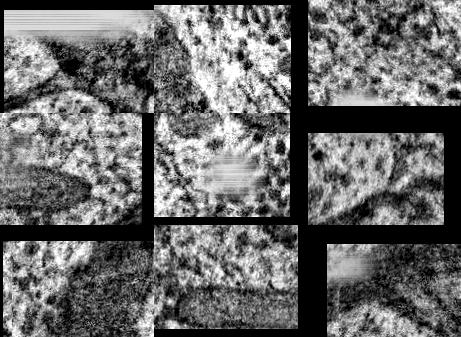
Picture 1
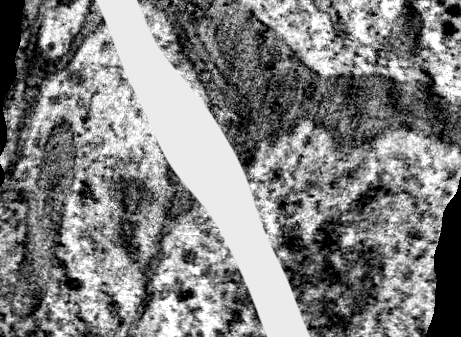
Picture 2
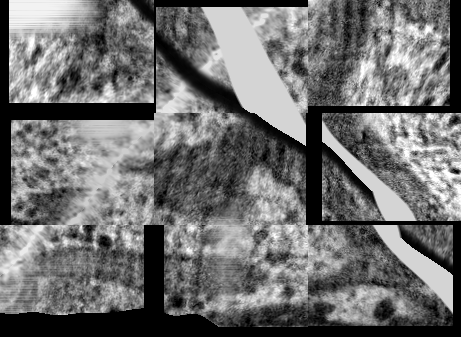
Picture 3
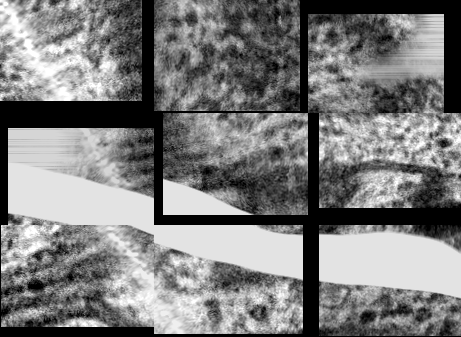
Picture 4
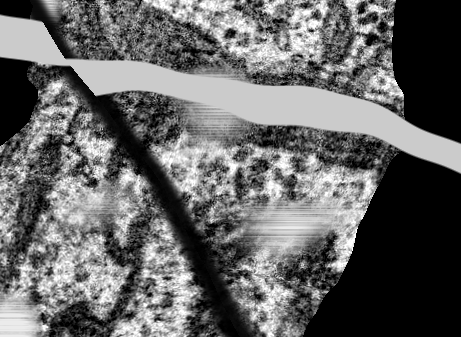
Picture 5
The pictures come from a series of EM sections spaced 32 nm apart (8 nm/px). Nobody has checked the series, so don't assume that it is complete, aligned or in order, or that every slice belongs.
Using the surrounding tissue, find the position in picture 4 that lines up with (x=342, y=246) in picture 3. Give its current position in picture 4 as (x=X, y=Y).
(x=106, y=286)

